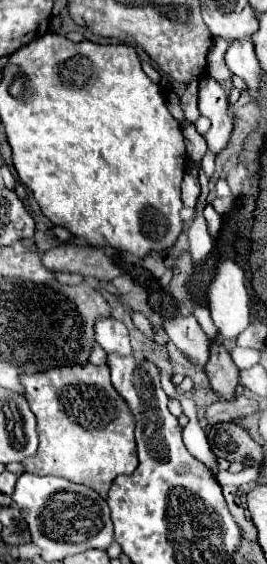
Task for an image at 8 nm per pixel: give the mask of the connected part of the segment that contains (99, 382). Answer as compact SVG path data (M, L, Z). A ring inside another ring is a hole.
M75 365L75 367L53 367L49 371L39 371L33 375L23 375L21 385L25 389L25 399L33 415L37 417L39 449L33 457L25 459L23 471L35 475L55 475L69 481L81 483L97 491L101 497L107 495L113 479L123 473L131 473L137 467L137 447L135 447L135 417L123 397L115 391L109 379L107 365Z

